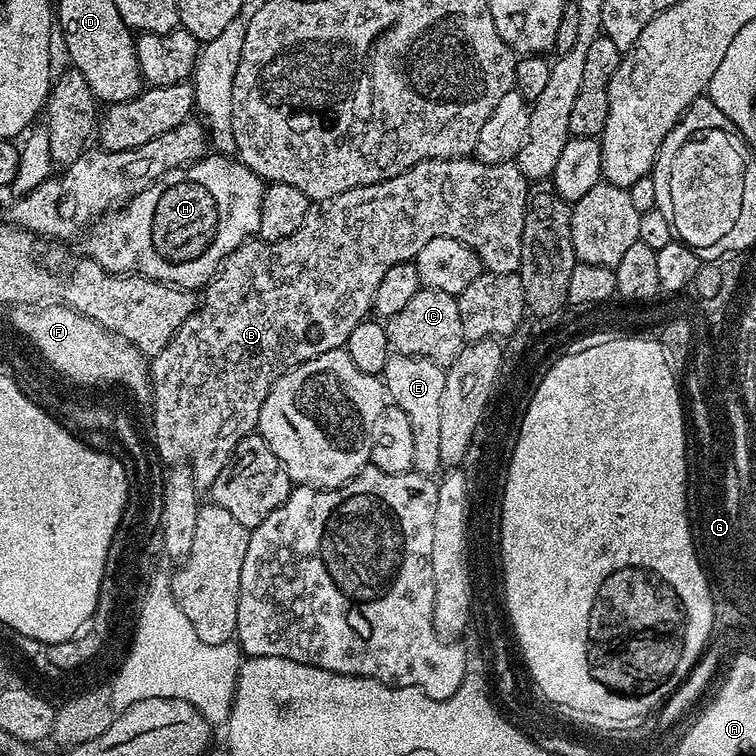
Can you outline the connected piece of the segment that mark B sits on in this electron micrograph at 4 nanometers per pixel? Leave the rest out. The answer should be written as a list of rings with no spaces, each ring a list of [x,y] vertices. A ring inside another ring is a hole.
[[[459,156],[456,160],[427,160],[418,162],[410,170],[398,174],[389,180],[377,184],[367,184],[354,190],[346,190],[329,200],[318,200],[308,205],[306,222],[294,230],[290,238],[281,240],[247,240],[238,250],[234,250],[224,259],[220,271],[204,285],[198,300],[198,310],[182,322],[182,326],[170,338],[170,342],[150,360],[150,401],[152,400],[152,436],[156,439],[156,452],[168,463],[168,466],[187,466],[194,478],[197,489],[211,489],[212,484],[223,476],[234,450],[242,438],[253,435],[257,431],[256,423],[262,414],[262,402],[266,402],[266,394],[274,386],[274,382],[291,368],[297,368],[302,362],[318,358],[318,354],[326,354],[335,348],[344,348],[350,338],[350,330],[358,326],[373,311],[376,303],[376,291],[386,278],[386,270],[395,264],[406,264],[415,261],[418,250],[430,242],[430,238],[458,238],[470,250],[478,254],[481,265],[494,274],[519,273],[522,262],[522,226],[526,218],[526,202],[528,201],[528,185],[530,181],[522,174],[522,170],[513,161],[487,164],[475,158]]]

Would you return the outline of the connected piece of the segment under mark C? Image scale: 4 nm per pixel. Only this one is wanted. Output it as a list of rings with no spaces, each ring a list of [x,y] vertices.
[[[421,287],[420,291],[414,294],[414,298],[406,302],[403,310],[387,317],[386,327],[388,347],[393,353],[421,356],[441,366],[453,364],[466,343],[456,297],[433,288]]]

